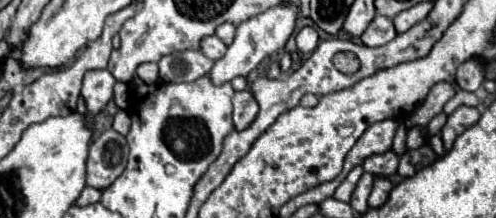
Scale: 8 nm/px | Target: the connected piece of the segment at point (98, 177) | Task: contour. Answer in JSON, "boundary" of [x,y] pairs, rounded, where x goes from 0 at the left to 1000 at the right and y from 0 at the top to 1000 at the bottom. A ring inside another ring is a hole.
{"boundary":[[[214,592],[185,665],[173,739],[173,839],[190,867],[218,867],[254,775],[258,656],[230,601]]]}

